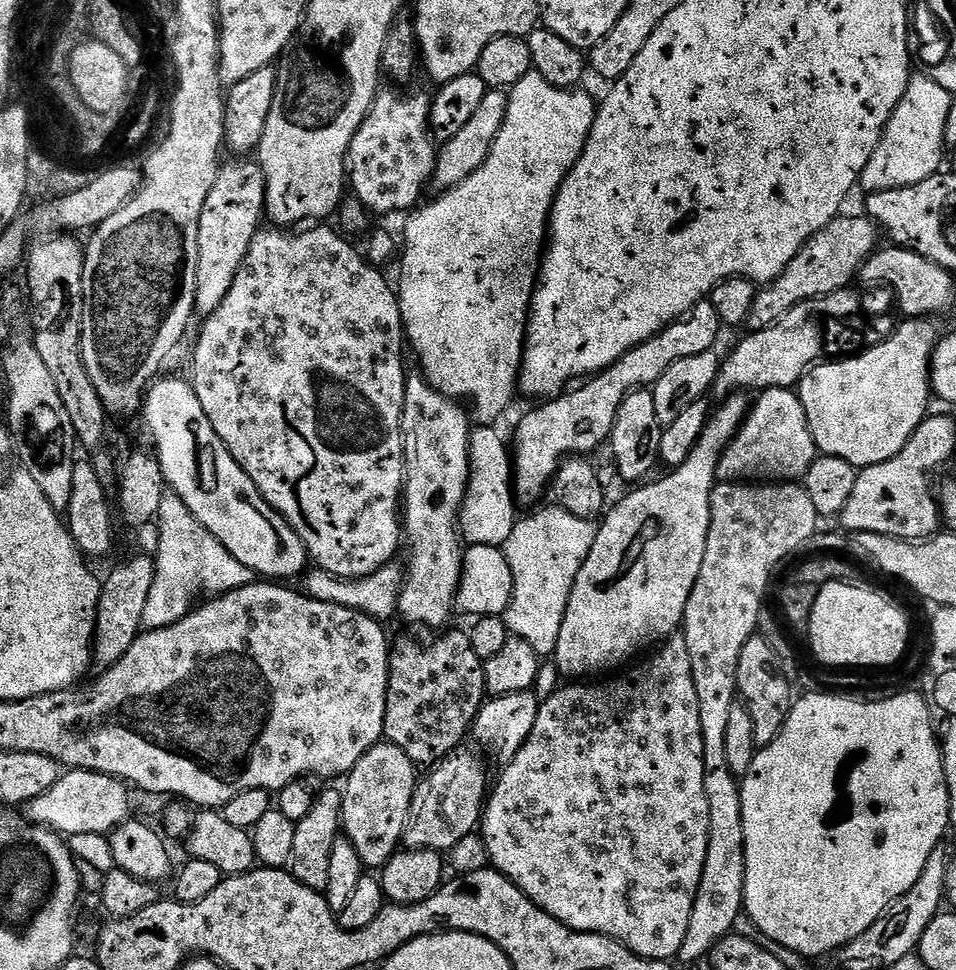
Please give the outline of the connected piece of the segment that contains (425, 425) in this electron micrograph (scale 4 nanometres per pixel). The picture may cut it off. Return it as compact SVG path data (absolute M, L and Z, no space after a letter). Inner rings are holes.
M414 374L408 376L408 381L406 382L406 390L404 391L404 409L402 410L402 430L404 431L404 490L402 493L402 540L406 545L406 552L408 548L408 564L406 563L406 571L404 573L404 585L400 591L400 601L398 603L398 616L399 619L404 619L408 624L425 624L428 628L436 628L432 630L440 630L445 627L444 624L448 619L451 618L452 612L456 608L456 591L460 585L460 575L462 574L462 566L464 565L464 552L462 551L462 537L460 535L460 507L464 504L464 495L468 493L468 433L470 431L470 416L467 411L464 412L459 403L455 400L450 400L448 397L444 396L438 389L432 384L429 384L427 380L424 379L423 375Z

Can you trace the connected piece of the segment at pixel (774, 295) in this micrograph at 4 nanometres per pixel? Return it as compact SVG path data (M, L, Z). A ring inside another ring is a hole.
M841 214L826 225L818 234L814 234L798 250L798 254L782 270L777 280L765 284L757 291L754 298L754 306L750 306L746 324L751 331L762 332L764 329L774 326L794 306L805 304L808 300L818 300L823 297L843 292L849 287L851 280L857 279L861 266L877 251L882 240L881 229L869 220L867 215L847 216ZM877 243L877 244L876 244Z

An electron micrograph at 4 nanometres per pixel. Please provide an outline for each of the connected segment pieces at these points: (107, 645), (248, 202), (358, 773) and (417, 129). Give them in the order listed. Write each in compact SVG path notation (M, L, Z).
M151 555L132 556L122 561L108 577L103 577L96 607L96 633L92 636L92 659L97 669L113 668L126 650L134 646L144 628L146 598L150 598L155 573L156 561Z
M232 158L216 176L202 218L198 222L198 274L196 275L196 312L207 318L222 304L244 259L250 242L261 231L260 216L265 215L266 177L259 163L252 158Z
M381 742L362 754L360 761L343 781L344 801L340 807L342 832L354 850L358 850L358 858L365 869L383 868L386 861L401 847L417 779L417 765L406 758L398 746Z
M392 90L377 92L362 126L358 126L358 134L354 134L354 142L350 142L346 180L350 185L351 195L361 201L372 214L377 212L404 212L415 209L421 203L420 195L432 182L436 169L437 141L428 123L432 113L432 101L429 93L406 92L410 90Z

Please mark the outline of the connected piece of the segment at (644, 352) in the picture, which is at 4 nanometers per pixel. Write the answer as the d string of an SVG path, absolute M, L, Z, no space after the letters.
M711 299L695 304L692 311L680 320L675 320L668 328L663 328L656 336L634 346L618 362L614 362L605 372L597 372L587 382L549 399L541 408L528 412L516 428L516 448L514 444L514 476L518 481L514 496L517 501L532 504L540 495L549 491L552 477L560 469L565 458L577 454L592 454L595 448L609 443L612 427L618 418L618 406L628 393L651 389L652 385L679 362L693 354L713 351L722 325L718 310L714 310Z

